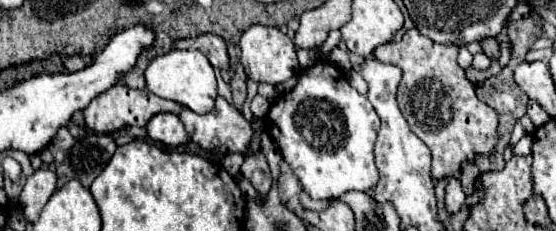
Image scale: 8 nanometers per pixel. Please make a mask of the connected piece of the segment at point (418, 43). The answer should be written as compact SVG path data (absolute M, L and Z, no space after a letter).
M416 28L406 30L402 38L390 40L374 48L374 58L384 64L394 64L402 70L400 86L396 100L406 122L412 126L412 132L430 148L432 152L432 178L440 180L452 176L446 186L446 208L450 214L456 214L464 204L472 208L482 200L484 192L476 190L472 196L466 196L460 186L460 164L470 160L476 154L490 154L498 140L498 114L488 104L480 102L474 94L474 84L466 78L464 70L456 62L458 46L436 44L430 38L424 38Z

